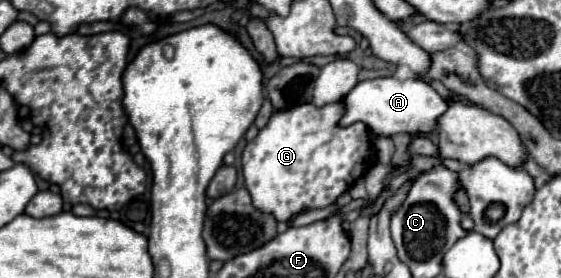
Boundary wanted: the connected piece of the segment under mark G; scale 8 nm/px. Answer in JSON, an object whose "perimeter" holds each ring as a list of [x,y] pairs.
{"perimeter":[[[343,100],[325,104],[321,108],[313,102],[303,102],[289,110],[275,112],[267,126],[259,130],[257,138],[247,142],[243,150],[243,178],[257,210],[265,210],[265,214],[273,214],[279,222],[287,222],[291,216],[297,216],[305,210],[317,210],[335,204],[343,192],[347,192],[361,176],[367,174],[377,156],[371,144],[369,128],[363,122],[339,126],[341,114],[345,114]]]}

